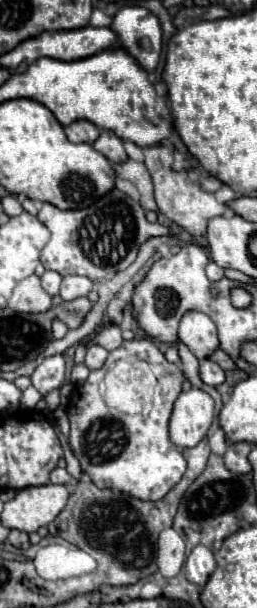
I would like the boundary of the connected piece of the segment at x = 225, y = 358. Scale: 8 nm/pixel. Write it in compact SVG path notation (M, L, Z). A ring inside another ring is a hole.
M215 349L211 355L209 355L209 359L213 359L215 363L219 363L225 371L229 371L229 369L233 369L235 367L235 361L223 351L223 349Z

